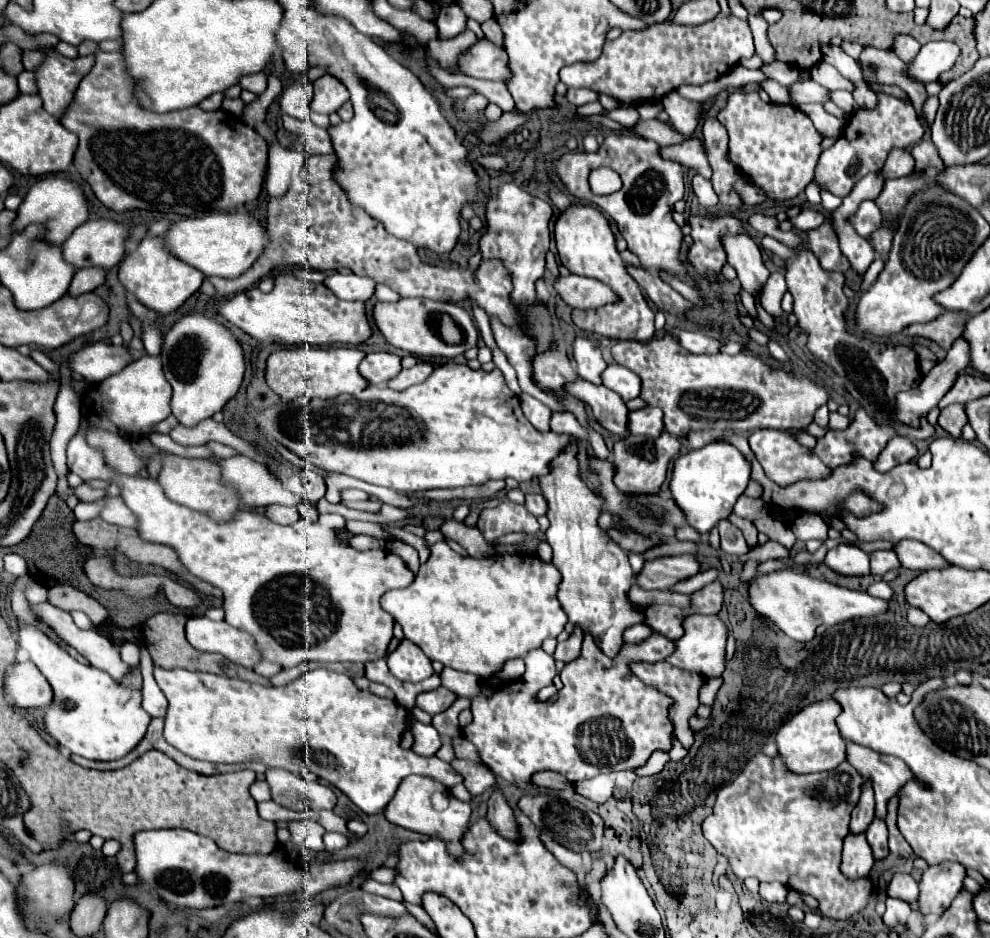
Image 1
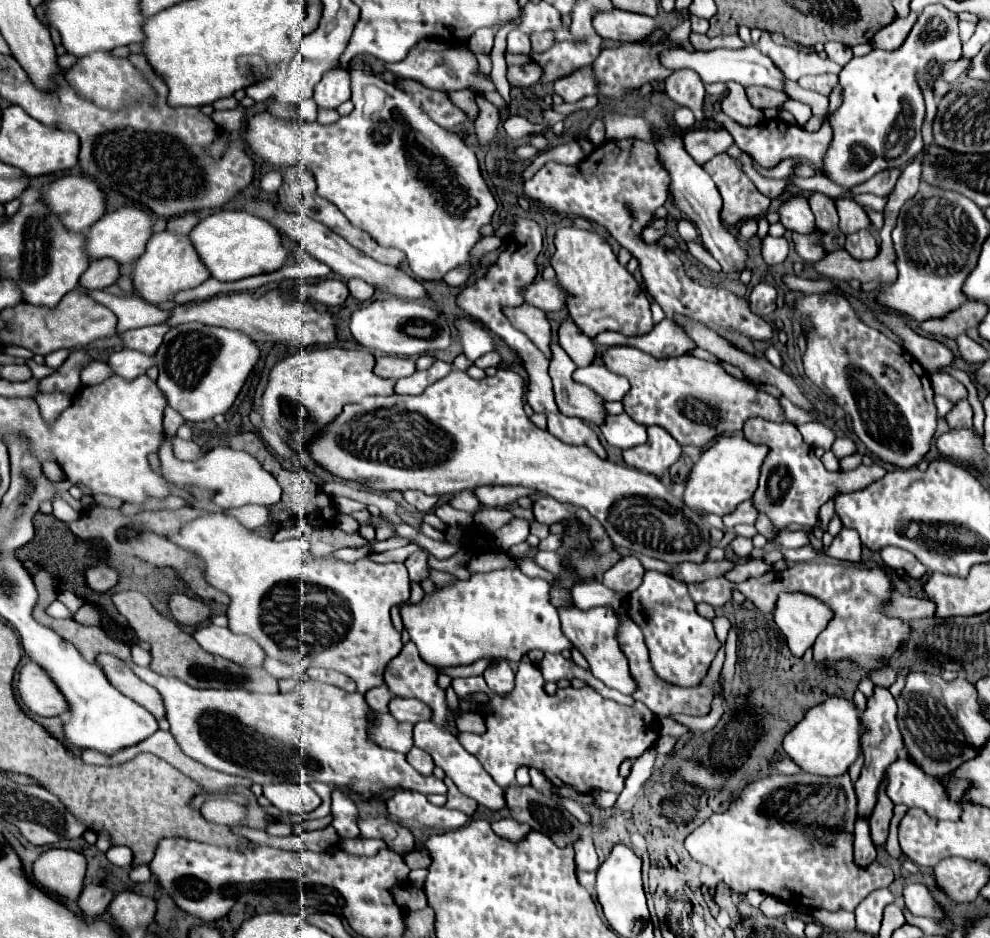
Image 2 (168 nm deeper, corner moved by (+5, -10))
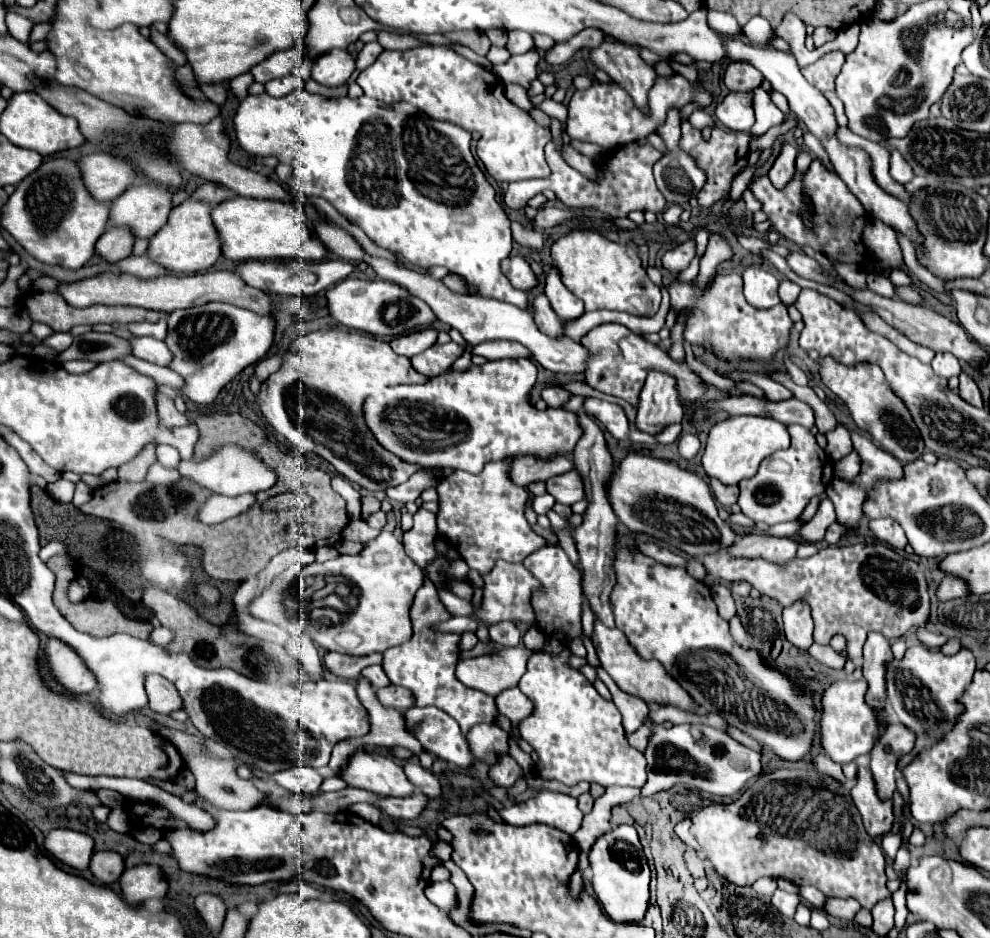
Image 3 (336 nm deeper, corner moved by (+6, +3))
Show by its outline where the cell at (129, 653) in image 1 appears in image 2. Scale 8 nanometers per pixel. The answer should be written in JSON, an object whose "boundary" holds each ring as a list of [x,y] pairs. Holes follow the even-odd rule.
{"boundary":[[[133,646],[133,654],[131,654],[131,660],[137,662],[139,666],[149,666],[151,664],[151,652],[141,648],[141,646]]]}

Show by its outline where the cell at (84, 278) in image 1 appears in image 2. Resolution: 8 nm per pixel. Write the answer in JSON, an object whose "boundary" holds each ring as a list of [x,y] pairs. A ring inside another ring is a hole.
{"boundary":[[[103,258],[103,260],[93,260],[89,264],[89,268],[81,276],[79,284],[89,290],[95,290],[95,288],[103,290],[103,288],[115,284],[117,278],[119,278],[119,264],[115,264],[115,260]]]}

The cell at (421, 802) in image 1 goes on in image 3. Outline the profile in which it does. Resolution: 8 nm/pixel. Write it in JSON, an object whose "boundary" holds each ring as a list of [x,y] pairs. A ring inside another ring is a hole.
{"boundary":[[[360,751],[350,759],[340,775],[350,787],[360,787],[382,797],[410,797],[414,785],[404,775],[404,769],[386,755]]]}

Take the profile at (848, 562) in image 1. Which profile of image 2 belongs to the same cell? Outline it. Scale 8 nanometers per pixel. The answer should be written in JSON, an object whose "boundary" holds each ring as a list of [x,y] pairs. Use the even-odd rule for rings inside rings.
{"boundary":[[[841,528],[841,532],[835,536],[833,544],[827,548],[827,556],[839,558],[839,560],[861,560],[861,540],[859,534],[853,528]]]}

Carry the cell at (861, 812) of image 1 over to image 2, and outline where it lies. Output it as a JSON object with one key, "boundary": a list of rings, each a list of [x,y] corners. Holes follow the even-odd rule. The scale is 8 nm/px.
{"boundary":[[[875,686],[873,696],[867,698],[867,708],[861,714],[861,724],[863,724],[861,750],[863,750],[865,764],[863,764],[859,780],[855,782],[855,792],[859,798],[859,814],[861,816],[871,814],[873,806],[877,804],[877,788],[881,784],[881,778],[883,778],[885,770],[889,768],[889,764],[897,760],[897,752],[903,748],[903,740],[901,740],[901,732],[897,728],[895,714],[897,714],[897,704],[895,704],[895,698],[891,696],[891,692],[883,686]]]}

